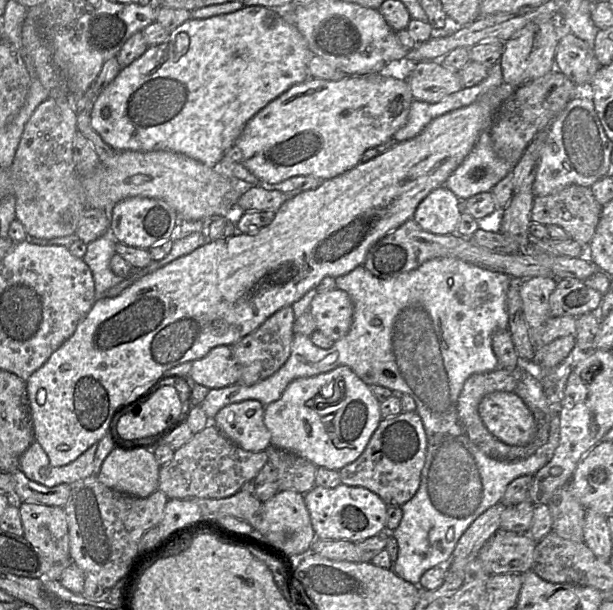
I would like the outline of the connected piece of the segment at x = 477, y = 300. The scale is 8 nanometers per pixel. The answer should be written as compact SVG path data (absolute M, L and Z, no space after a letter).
M439 257L428 260L417 268L402 273L397 277L382 279L373 275L363 265L357 266L347 274L335 278L336 288L345 291L351 298L353 303L353 320L348 333L335 341L328 348L319 348L313 344L309 336L302 334L294 334L292 340L291 353L287 361L271 376L252 385L244 385L235 383L222 388L210 389L205 399L200 404L208 418L212 421L219 410L231 403L241 402L245 400L258 400L264 406L278 400L285 388L297 378L312 377L321 373L326 373L334 368L344 365L348 366L364 383L367 385L379 385L389 388L397 395L409 395L416 403L415 412L420 416L427 438L426 460L421 472L421 482L416 494L401 507L403 516L399 526L391 533L397 540L399 552L398 559L393 563L392 570L402 579L412 584L417 585L425 571L432 567L444 567L450 562L453 551L459 539L468 527L485 511L498 504L506 491L507 486L516 478L524 475L534 476L542 467L544 467L554 455L554 452L559 444L559 419L558 415L555 418L552 411L552 421L550 422L548 441L540 447L533 455L518 461L499 461L486 456L475 444L467 437L462 428L457 413L457 400L463 388L463 385L468 377L476 373L490 372L500 367L499 361L495 356L491 339L492 335L497 330L508 329L508 312L506 309L506 297L508 288L513 278L507 274L499 273L484 269L475 264L465 262L453 257Z

